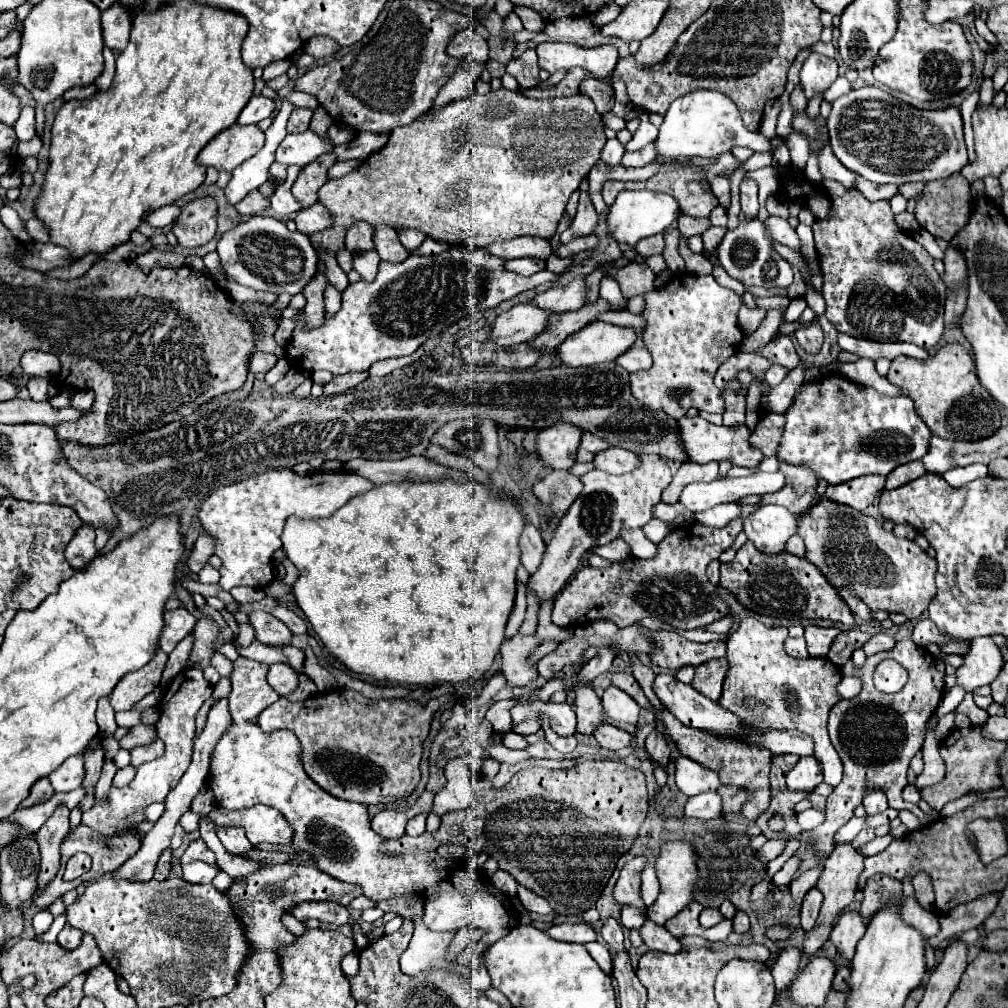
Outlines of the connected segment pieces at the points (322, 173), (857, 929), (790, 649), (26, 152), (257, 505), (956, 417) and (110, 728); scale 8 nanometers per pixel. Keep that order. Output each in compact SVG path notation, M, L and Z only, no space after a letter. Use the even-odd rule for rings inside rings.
M328 152L328 154L318 156L318 160L310 162L308 166L304 166L300 170L300 176L292 186L292 194L304 208L308 208L316 202L316 192L324 182L328 182L326 172L332 164L334 164L334 154Z
M856 910L844 912L840 914L840 918L832 928L830 942L840 950L844 958L852 958L856 952L856 944L864 936L864 932L866 932L866 922L862 914Z
M786 638L784 650L790 656L796 656L796 658L808 658L808 650L806 650L806 640L804 638Z
M36 136L36 138L30 140L30 142L20 142L18 148L16 148L16 152L18 152L22 158L26 158L26 156L38 156L40 148L42 148L42 140Z
M270 470L258 476L252 476L248 480L222 486L218 492L206 500L198 512L198 518L208 534L212 534L218 544L216 544L216 554L222 558L222 568L220 568L220 588L230 590L234 586L252 586L252 588L264 588L274 580L274 564L272 564L272 554L282 548L280 534L284 528L284 522L288 516L298 516L298 518L326 518L334 514L338 508L342 508L350 498L370 490L372 484L366 482L362 476L358 478L352 472L314 472L310 476L300 478L292 470Z
M946 344L926 360L898 356L892 360L886 378L914 400L926 426L940 438L978 440L992 436L1000 428L998 404L980 384L972 352L960 344Z
M104 698L102 702L98 702L98 712L96 712L96 718L98 718L98 728L100 728L100 736L106 738L106 736L112 736L116 732L116 722L114 722L114 708L110 706L108 698Z

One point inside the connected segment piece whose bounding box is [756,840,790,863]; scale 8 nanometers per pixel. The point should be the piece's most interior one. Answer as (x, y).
(772, 848)

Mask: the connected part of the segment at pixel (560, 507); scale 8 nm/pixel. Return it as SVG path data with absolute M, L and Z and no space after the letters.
M552 470L546 478L534 484L534 494L552 506L554 516L566 512L572 500L582 492L582 480L568 470Z

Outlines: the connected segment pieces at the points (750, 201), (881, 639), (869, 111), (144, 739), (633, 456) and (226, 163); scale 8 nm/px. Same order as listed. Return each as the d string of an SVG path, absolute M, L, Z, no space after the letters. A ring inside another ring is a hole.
M744 180L740 184L740 202L744 222L754 220L758 216L758 184L754 180Z
M879 633L868 640L862 649L867 656L871 656L878 652L888 651L890 648L894 648L894 644L896 644L896 640L894 640L892 636L888 636L888 634L885 633Z
M866 86L832 102L830 146L850 170L876 184L930 182L948 178L968 164L960 110L916 110L880 88Z
M138 724L138 726L130 728L130 732L120 740L120 746L122 746L122 748L126 748L126 750L132 750L134 746L148 744L152 738L154 738L154 732L152 732L148 726Z
M610 448L606 452L600 452L594 458L594 464L598 470L610 472L610 474L624 474L624 472L632 472L640 466L640 456L636 452L630 452L624 448Z
M234 124L214 136L204 150L198 154L198 162L202 166L214 166L216 170L232 172L244 160L258 154L264 146L264 132L256 126L240 126Z

